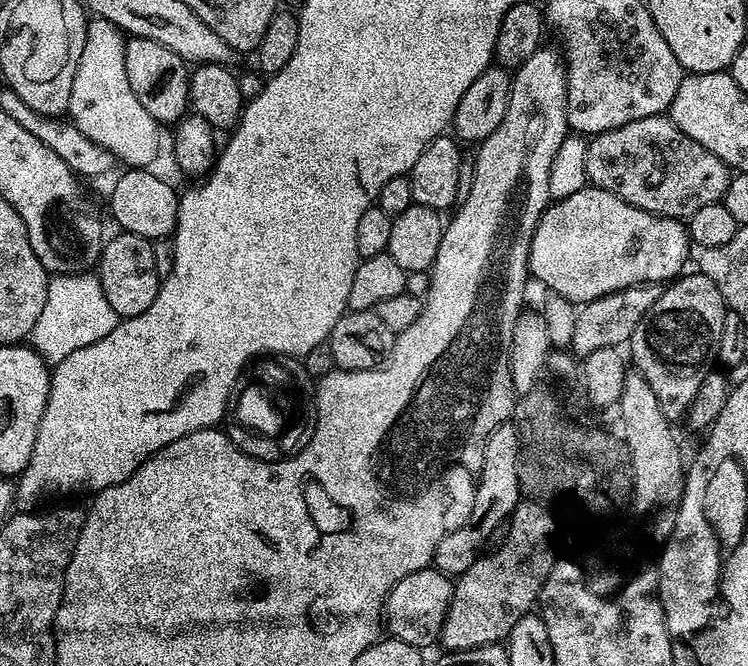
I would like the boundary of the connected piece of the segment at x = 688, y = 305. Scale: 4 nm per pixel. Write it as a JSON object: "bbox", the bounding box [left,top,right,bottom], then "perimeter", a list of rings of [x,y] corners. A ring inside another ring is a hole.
{"bbox":[630,275,726,422],"perimeter":[[[681,275],[661,291],[658,302],[638,322],[630,341],[630,360],[635,371],[650,384],[665,418],[671,422],[676,422],[679,416],[687,417],[702,382],[713,371],[724,333],[726,305],[718,286],[714,286],[709,276],[688,275]]]}

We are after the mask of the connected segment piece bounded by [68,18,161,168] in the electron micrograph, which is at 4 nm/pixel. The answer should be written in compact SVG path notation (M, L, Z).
M89 19L86 30L86 46L82 50L82 58L74 74L74 86L70 94L68 112L72 123L86 134L98 146L110 150L117 161L125 160L125 165L143 168L151 165L151 160L160 152L160 132L156 119L146 114L146 106L138 102L134 90L130 90L130 82L126 78L126 62L124 61L125 33L115 28L109 20Z

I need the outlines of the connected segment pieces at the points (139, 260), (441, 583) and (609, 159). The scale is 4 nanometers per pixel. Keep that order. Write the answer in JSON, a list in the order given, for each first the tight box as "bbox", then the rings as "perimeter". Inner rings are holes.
[{"bbox":[98,230,162,317],"perimeter":[[[123,230],[117,231],[117,233],[113,240],[111,237],[100,249],[98,261],[100,285],[106,294],[106,302],[110,302],[117,317],[137,316],[154,302],[162,278],[158,274],[158,266],[154,266],[152,241]]]},{"bbox":[382,566,454,650],"perimeter":[[[434,566],[418,570],[414,574],[406,574],[406,578],[398,581],[388,592],[382,613],[383,623],[393,637],[421,650],[439,641],[440,631],[444,629],[448,607],[452,601],[454,587],[453,577],[439,572]]]},{"bbox":[585,115,730,221],"perimeter":[[[667,115],[642,118],[589,139],[585,150],[585,174],[595,187],[630,202],[630,206],[678,221],[693,216],[702,210],[702,206],[721,203],[730,179],[730,169],[722,162],[722,158],[710,154],[706,146],[682,134],[682,130],[678,130],[678,126],[674,126]]]}]

